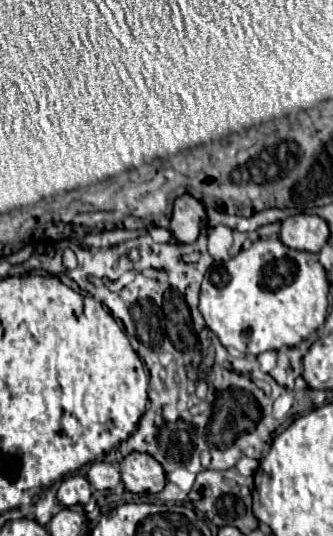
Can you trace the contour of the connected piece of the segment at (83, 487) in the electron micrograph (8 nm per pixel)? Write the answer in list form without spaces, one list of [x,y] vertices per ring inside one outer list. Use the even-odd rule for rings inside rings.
[[[70,475],[62,481],[62,485],[58,487],[58,501],[66,507],[72,505],[86,505],[88,499],[92,495],[90,483],[86,481],[86,477],[80,475]]]

